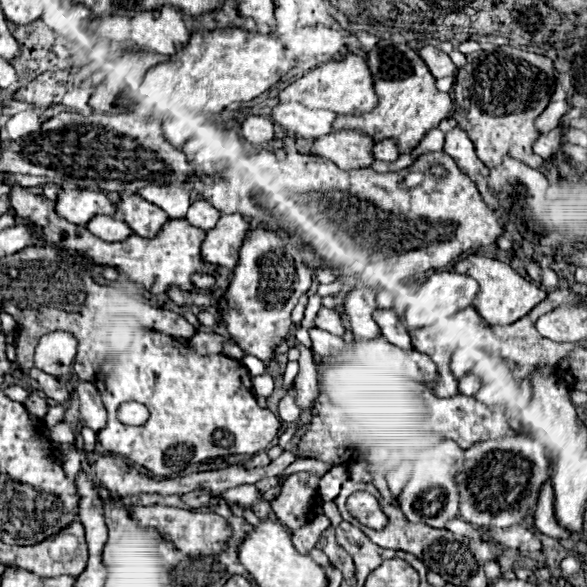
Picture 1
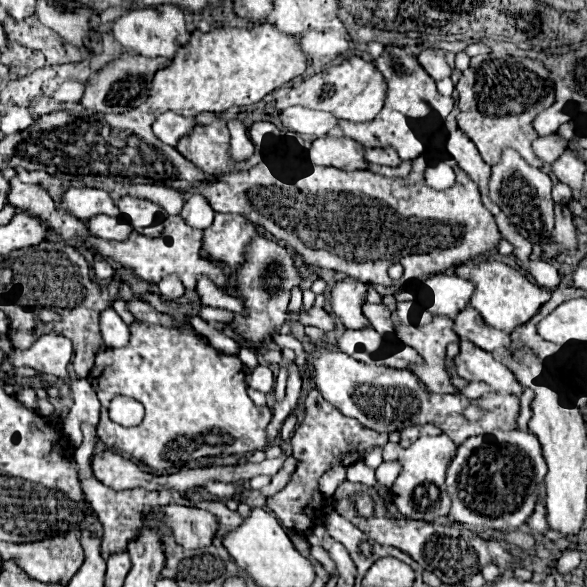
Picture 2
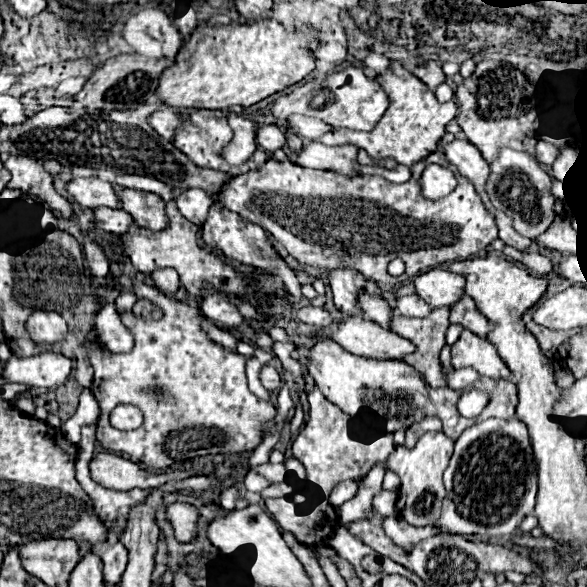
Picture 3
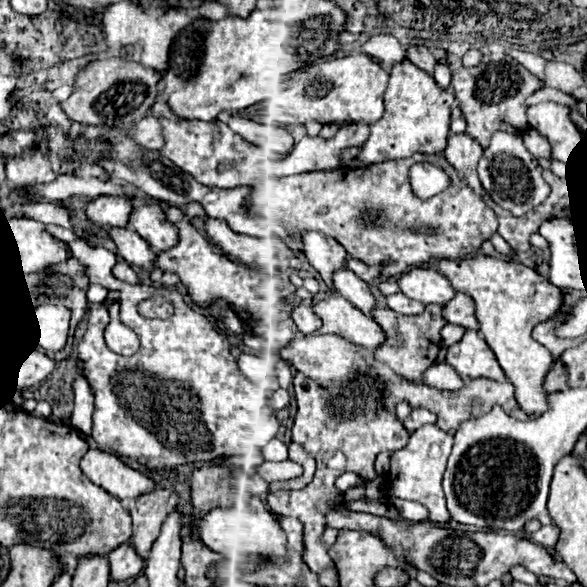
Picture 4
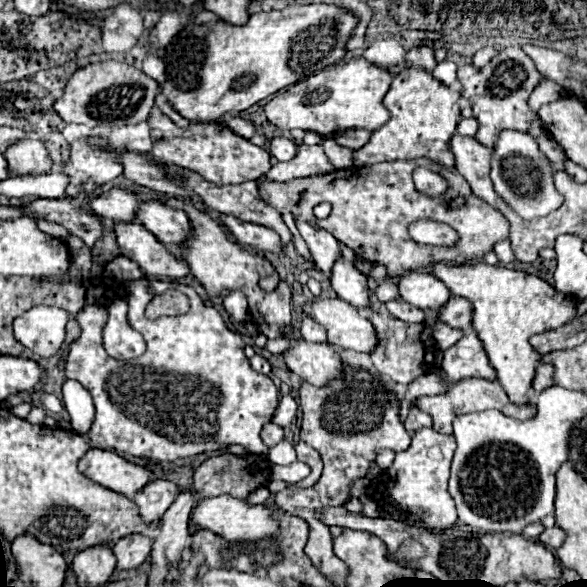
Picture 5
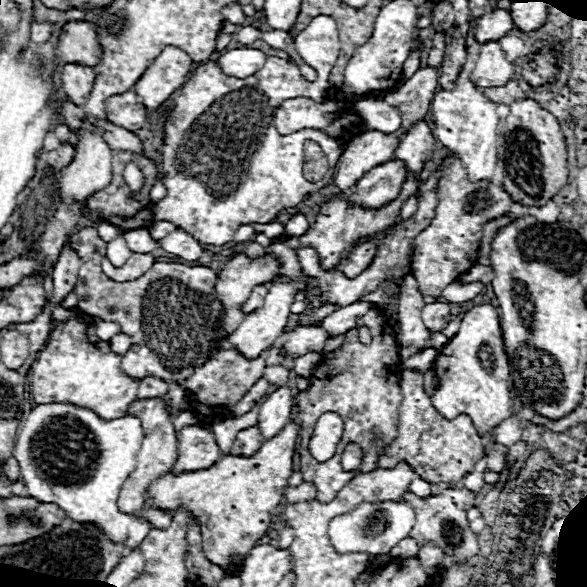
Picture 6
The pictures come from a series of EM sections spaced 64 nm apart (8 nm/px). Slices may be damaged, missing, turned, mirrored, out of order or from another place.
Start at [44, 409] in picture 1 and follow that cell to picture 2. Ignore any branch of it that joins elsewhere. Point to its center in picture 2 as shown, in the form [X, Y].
[28, 396]

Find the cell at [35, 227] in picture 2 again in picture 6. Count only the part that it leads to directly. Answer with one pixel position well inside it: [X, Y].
[375, 68]

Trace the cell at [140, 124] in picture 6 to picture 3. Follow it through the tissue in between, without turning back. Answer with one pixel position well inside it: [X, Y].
[140, 536]

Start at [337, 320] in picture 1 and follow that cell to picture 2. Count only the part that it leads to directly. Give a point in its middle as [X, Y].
[315, 317]

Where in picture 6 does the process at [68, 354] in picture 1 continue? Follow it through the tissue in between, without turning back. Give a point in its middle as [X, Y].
[282, 0]

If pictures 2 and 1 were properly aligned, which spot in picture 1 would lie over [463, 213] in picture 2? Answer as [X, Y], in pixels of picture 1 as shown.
[459, 210]

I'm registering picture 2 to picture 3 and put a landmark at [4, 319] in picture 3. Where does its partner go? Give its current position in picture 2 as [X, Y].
[4, 314]

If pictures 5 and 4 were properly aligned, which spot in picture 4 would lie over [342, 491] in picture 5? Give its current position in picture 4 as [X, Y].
[337, 490]

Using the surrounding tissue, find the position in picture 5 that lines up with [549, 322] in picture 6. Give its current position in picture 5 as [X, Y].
[265, 50]

